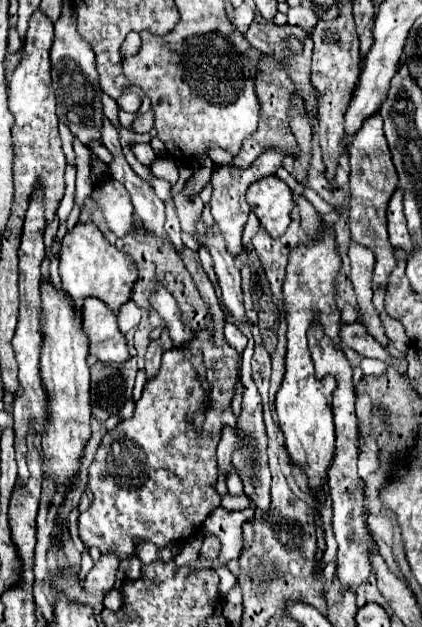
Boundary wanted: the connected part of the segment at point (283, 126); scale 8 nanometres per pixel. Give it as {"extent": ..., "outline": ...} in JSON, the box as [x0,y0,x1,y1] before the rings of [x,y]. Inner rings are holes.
{"extent":[234,16,318,168],"outline":[[[256,16],[252,26],[248,28],[248,32],[244,34],[246,40],[250,40],[250,44],[258,50],[262,50],[264,58],[260,60],[260,68],[256,74],[256,94],[260,98],[260,106],[262,106],[262,120],[258,124],[258,130],[246,138],[246,142],[242,144],[242,150],[238,152],[238,156],[234,156],[234,164],[238,168],[248,168],[264,150],[270,148],[278,148],[282,150],[286,156],[296,158],[298,154],[298,142],[290,130],[290,120],[288,120],[288,110],[292,104],[294,96],[300,96],[304,102],[304,112],[310,120],[318,118],[318,92],[314,90],[312,82],[310,82],[310,56],[312,56],[312,38],[300,28],[300,26],[292,26],[292,24],[274,24],[274,20],[266,20],[264,16]],[[286,36],[298,36],[304,42],[304,50],[300,54],[292,54],[286,46],[284,46],[284,38]]]}

